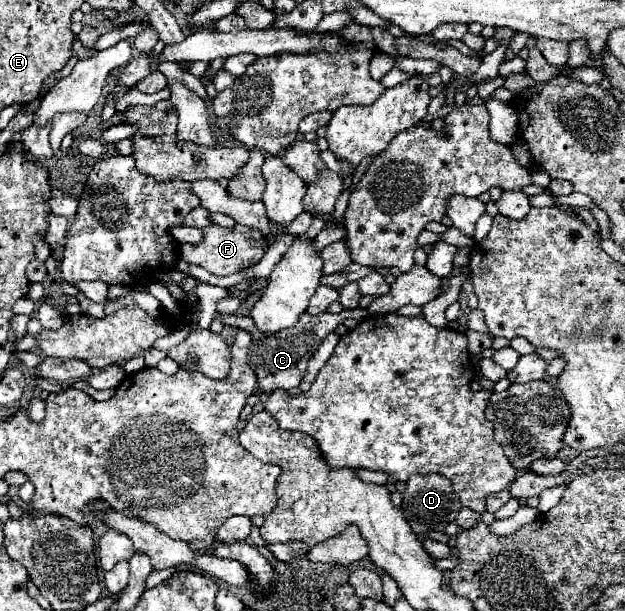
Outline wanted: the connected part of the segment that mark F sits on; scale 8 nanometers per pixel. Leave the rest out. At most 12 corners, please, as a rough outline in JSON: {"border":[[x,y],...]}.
{"border":[[218,225],[198,245],[180,245],[180,259],[212,275],[256,265],[266,251],[258,229]]}

